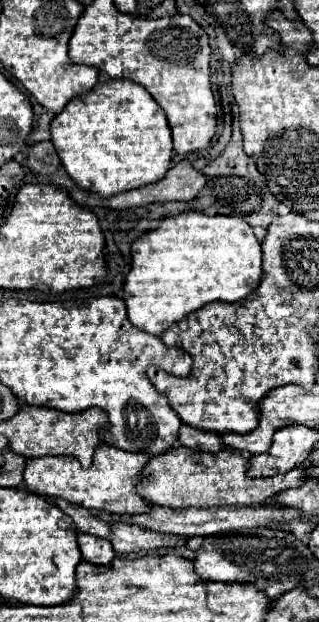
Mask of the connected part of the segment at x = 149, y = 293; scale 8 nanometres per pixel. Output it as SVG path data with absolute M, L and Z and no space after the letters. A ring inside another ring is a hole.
M179 213L179 215L169 215L163 219L163 223L141 235L133 245L131 245L131 255L133 255L133 269L125 279L123 287L123 301L127 305L127 315L129 321L151 335L163 335L167 327L179 323L181 319L187 319L191 313L199 311L203 305L213 303L213 301L223 301L223 303L237 303L251 295L263 277L263 267L261 267L261 243L255 237L251 225L247 225L239 217L225 217L225 215L215 215L209 217L205 213Z

